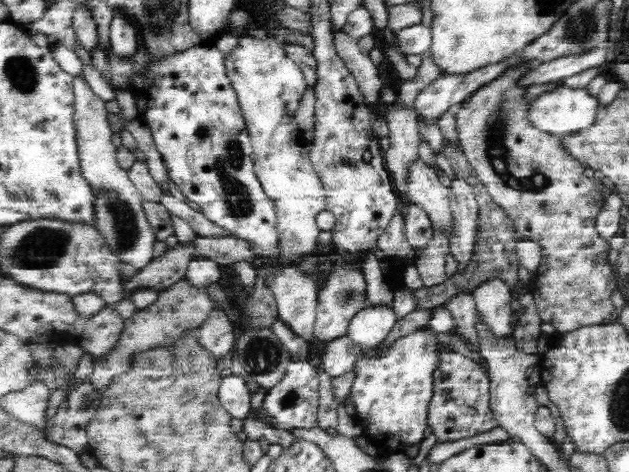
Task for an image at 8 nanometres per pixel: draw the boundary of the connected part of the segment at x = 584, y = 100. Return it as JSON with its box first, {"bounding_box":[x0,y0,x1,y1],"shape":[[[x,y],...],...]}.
{"bounding_box":[529,84,598,138],"shape":[[[564,84],[538,95],[529,106],[529,120],[535,128],[560,138],[580,133],[593,125],[598,100],[590,95],[586,88],[570,88]]]}

